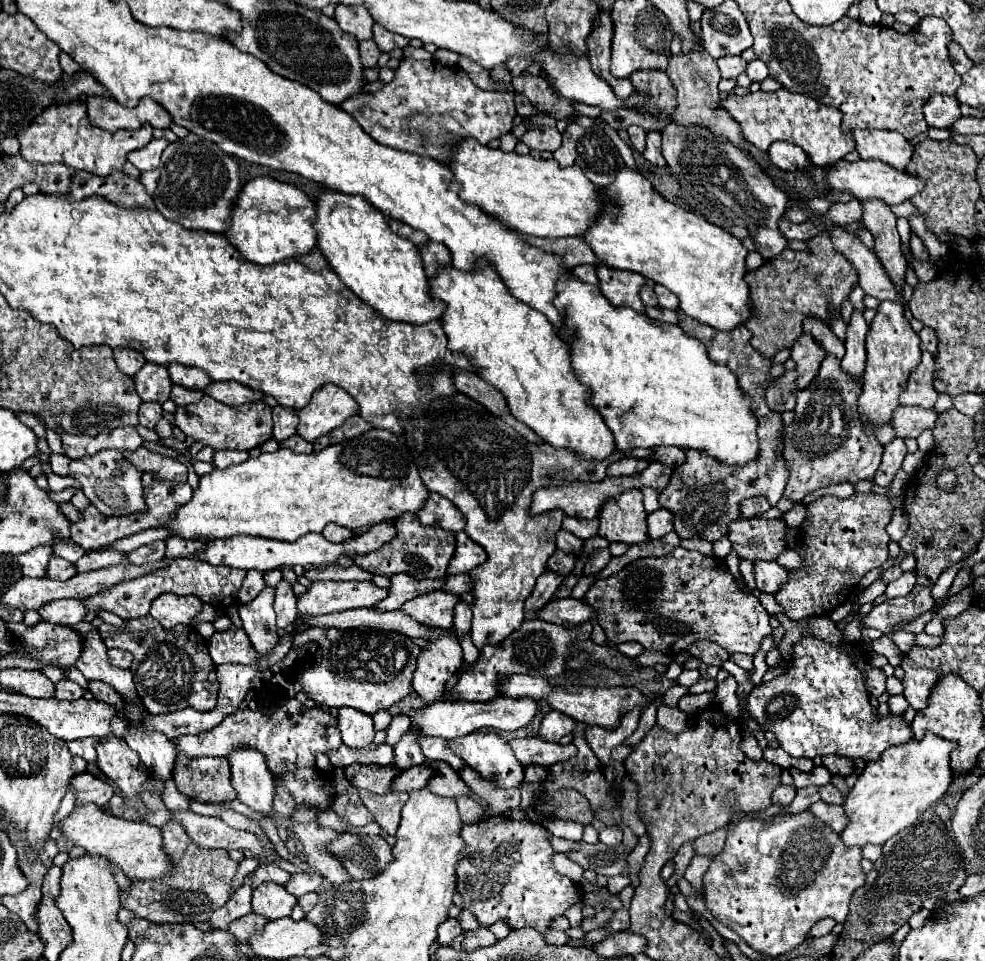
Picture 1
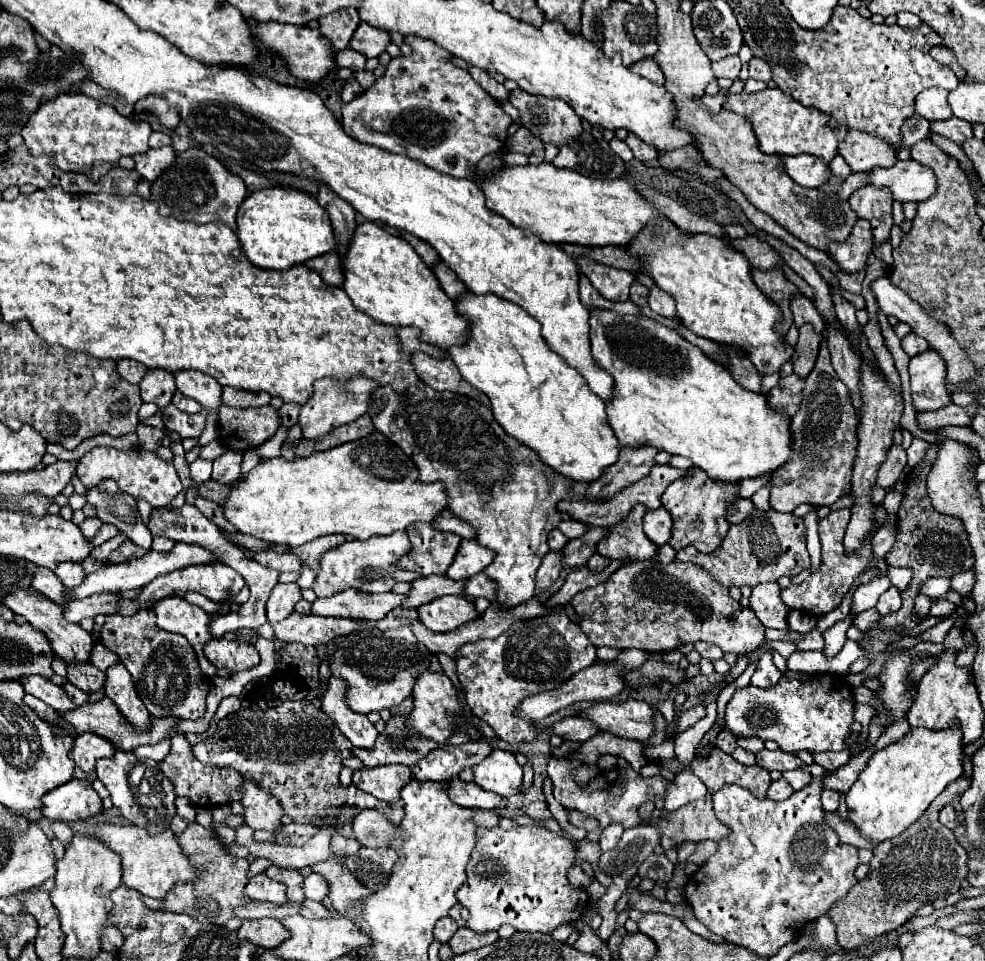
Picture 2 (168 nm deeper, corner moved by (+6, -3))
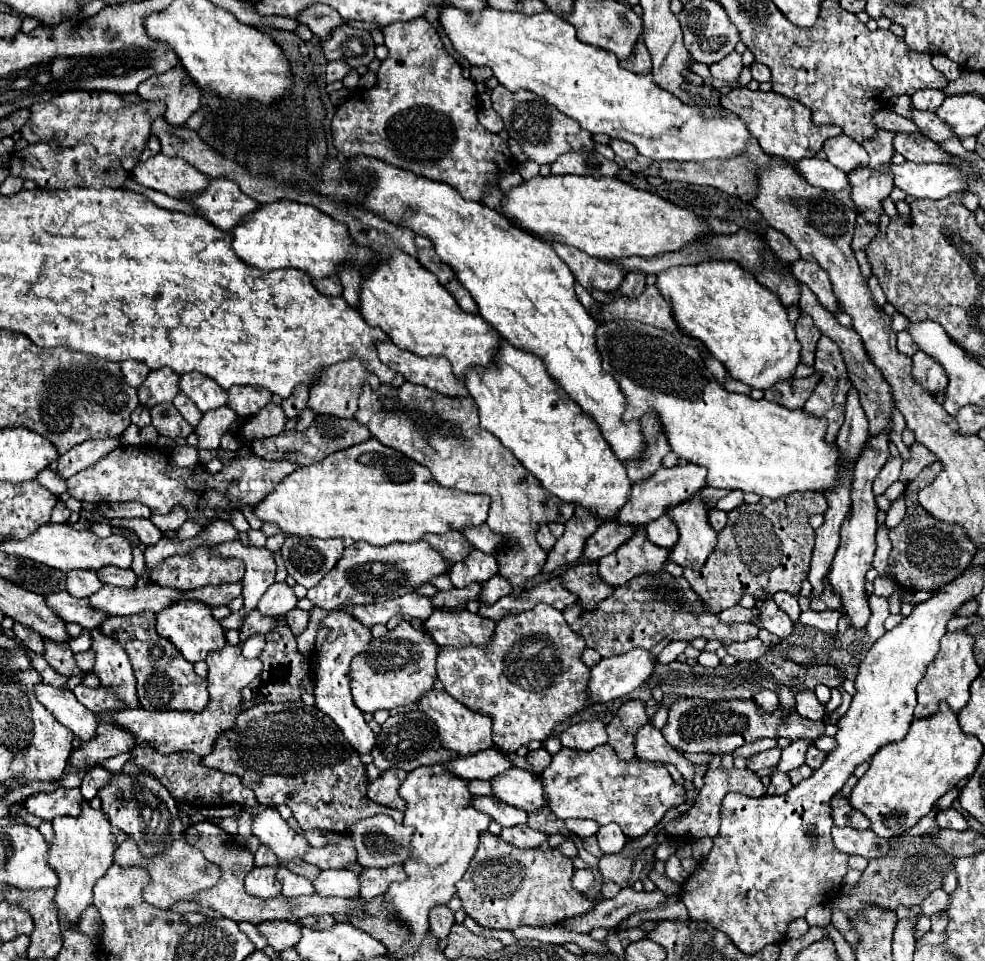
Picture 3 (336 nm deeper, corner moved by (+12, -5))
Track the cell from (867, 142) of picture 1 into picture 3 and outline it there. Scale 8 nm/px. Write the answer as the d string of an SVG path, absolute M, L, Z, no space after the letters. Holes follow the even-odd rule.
M844 135L832 137L832 139L824 141L822 149L826 151L828 161L832 165L836 165L838 169L842 169L844 173L854 171L860 165L868 165L868 153L864 151L864 147L860 143L856 143L850 137L844 137Z

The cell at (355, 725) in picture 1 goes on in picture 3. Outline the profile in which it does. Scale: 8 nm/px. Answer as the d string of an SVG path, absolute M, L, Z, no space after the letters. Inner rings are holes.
M334 611L330 615L326 615L326 619L320 623L318 635L316 635L316 647L314 647L314 681L316 681L316 689L314 689L314 697L316 697L316 707L326 713L328 717L332 717L332 721L342 729L344 737L348 739L348 743L360 753L370 753L374 743L376 743L376 735L372 733L372 729L368 727L368 723L364 721L362 711L354 705L352 701L352 693L350 693L350 663L356 655L364 653L364 649L368 647L368 643L373 638L380 638L384 633L388 633L385 625L375 625L372 627L372 633L368 627L360 625L360 621L356 621L350 613L344 611Z

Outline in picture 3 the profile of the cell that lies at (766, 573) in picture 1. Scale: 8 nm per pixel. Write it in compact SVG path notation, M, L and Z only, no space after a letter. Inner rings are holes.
M764 597L756 601L756 607L760 607L760 621L764 625L764 629L768 629L770 633L778 635L780 639L786 639L792 635L794 631L794 623L790 621L790 617L772 601L772 597Z

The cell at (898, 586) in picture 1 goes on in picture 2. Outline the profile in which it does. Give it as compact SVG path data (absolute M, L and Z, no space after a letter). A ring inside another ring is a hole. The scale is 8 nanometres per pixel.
M890 587L884 595L880 595L878 599L878 605L876 609L880 611L880 615L886 615L886 613L892 613L892 611L898 611L900 605L902 605L902 597L900 597L900 589L898 587Z

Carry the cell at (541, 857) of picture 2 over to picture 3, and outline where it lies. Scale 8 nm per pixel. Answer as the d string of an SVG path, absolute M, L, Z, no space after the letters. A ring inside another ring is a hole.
M488 831L480 835L480 847L466 871L466 875L456 883L458 897L462 899L462 907L466 913L482 927L490 929L516 929L522 925L542 927L542 925L556 925L564 917L574 917L580 913L588 913L596 901L580 893L572 887L572 859L564 857L558 849L518 849L510 843L504 843L502 837L496 837Z

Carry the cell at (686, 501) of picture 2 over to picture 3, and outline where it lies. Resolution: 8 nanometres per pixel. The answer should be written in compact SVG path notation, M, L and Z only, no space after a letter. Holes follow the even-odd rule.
M692 497L686 503L670 507L668 517L676 521L680 531L680 539L670 551L670 561L682 567L700 569L714 551L718 537L708 523L708 507L698 497Z

